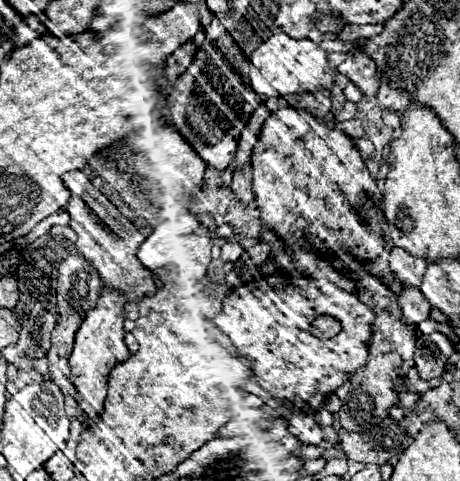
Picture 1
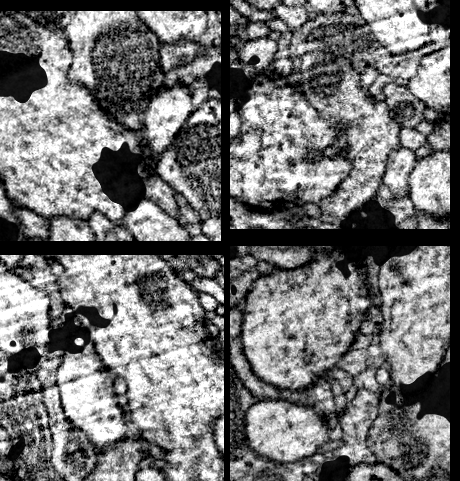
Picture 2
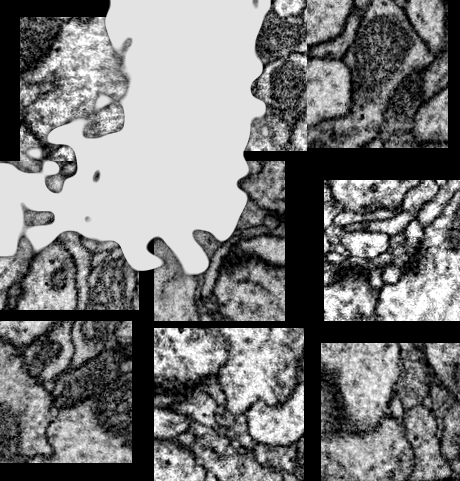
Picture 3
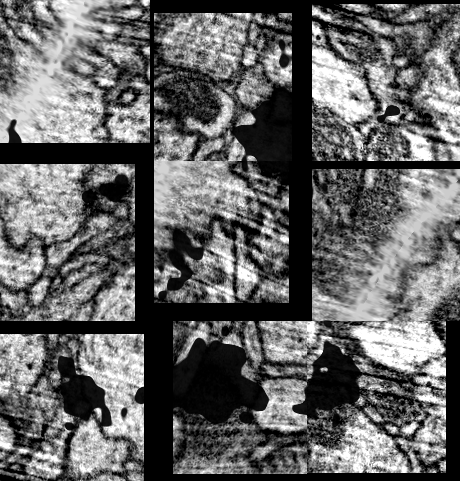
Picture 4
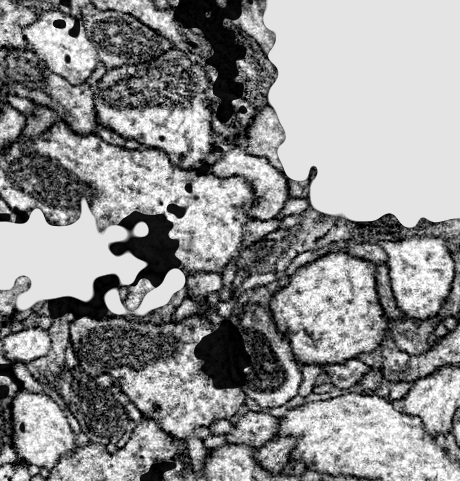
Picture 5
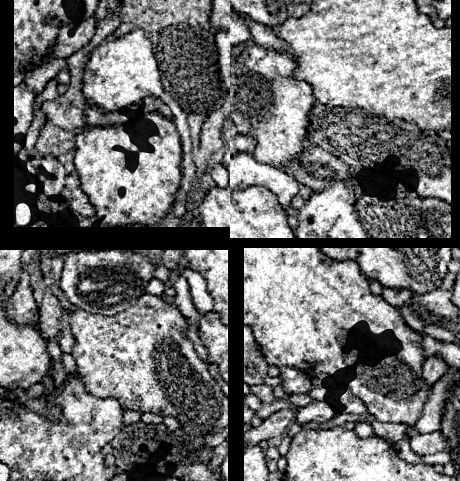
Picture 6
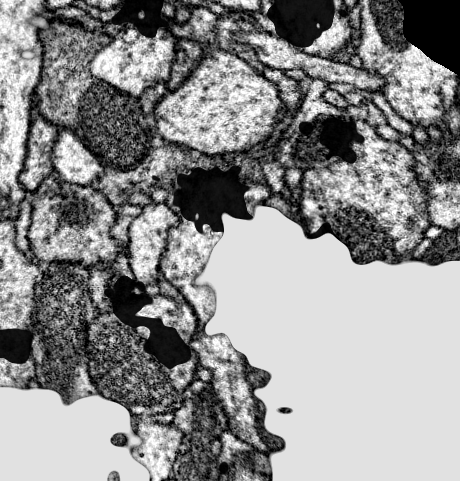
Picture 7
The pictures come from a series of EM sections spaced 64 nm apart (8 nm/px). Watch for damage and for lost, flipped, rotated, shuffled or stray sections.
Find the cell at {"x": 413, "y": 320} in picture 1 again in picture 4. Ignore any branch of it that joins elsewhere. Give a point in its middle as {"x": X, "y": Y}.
{"x": 251, "y": 56}

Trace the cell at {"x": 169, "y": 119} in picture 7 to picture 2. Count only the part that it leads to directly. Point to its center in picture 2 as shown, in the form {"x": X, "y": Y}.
{"x": 298, "y": 323}

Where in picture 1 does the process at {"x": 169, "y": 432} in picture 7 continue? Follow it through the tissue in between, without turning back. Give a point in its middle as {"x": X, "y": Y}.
{"x": 37, "y": 424}

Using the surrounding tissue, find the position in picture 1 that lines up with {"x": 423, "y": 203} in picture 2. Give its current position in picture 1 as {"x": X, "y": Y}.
{"x": 434, "y": 261}

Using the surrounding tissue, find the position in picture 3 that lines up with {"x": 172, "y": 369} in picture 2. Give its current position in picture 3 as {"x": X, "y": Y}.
{"x": 454, "y": 290}

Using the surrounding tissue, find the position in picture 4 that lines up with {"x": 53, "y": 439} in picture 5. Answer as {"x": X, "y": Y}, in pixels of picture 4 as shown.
{"x": 415, "y": 359}

